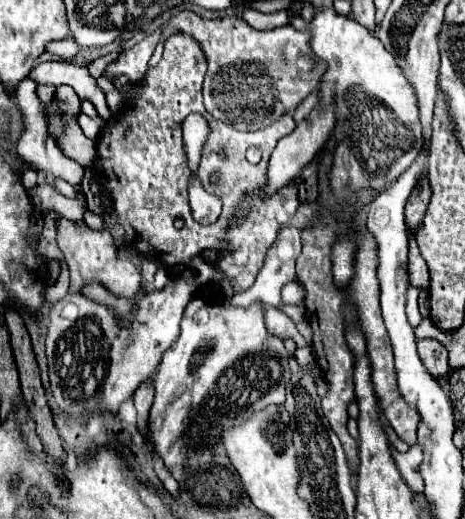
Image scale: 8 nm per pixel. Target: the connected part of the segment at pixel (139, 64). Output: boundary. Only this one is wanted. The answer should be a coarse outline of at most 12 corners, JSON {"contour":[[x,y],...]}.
{"contour":[[161,29],[123,51],[105,67],[103,77],[144,77]]}

